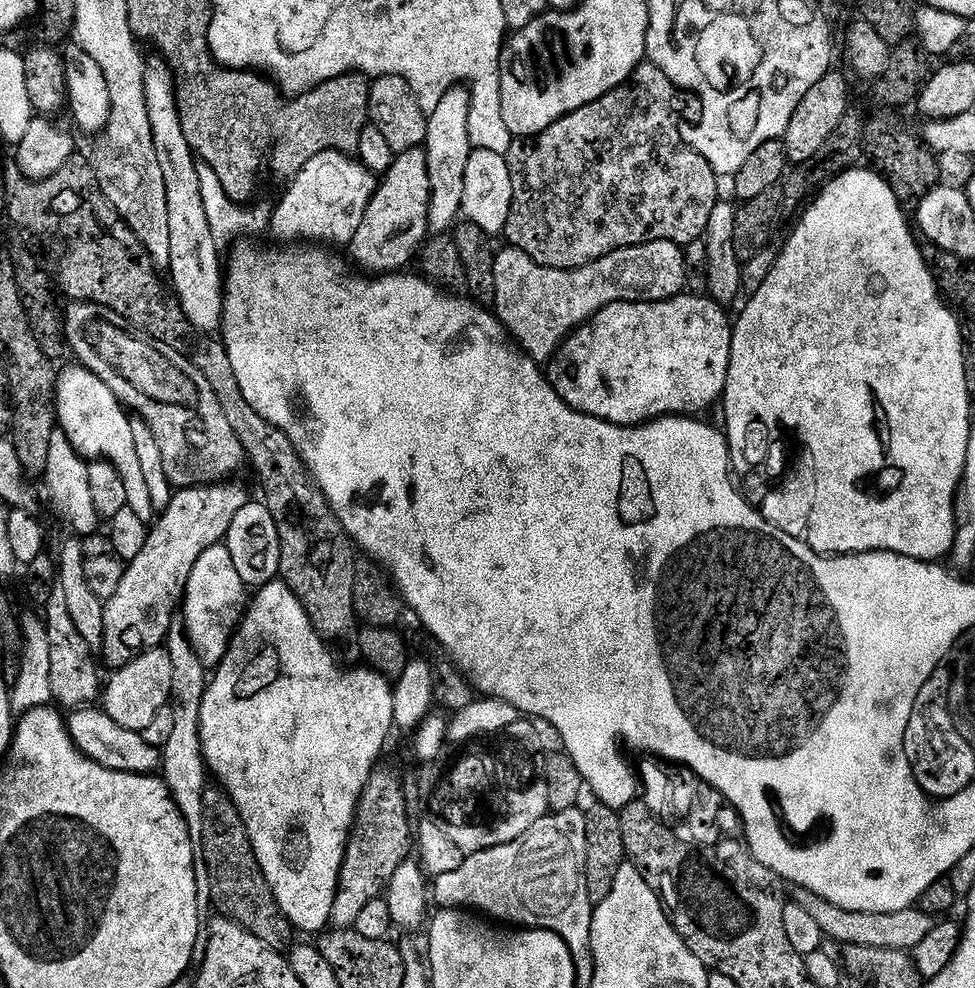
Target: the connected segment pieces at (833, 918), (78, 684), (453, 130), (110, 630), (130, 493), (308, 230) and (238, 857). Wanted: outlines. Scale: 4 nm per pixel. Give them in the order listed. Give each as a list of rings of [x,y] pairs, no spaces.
[[[793,887],[790,892],[791,903],[802,906],[811,915],[818,930],[829,941],[840,944],[844,948],[850,946],[866,946],[874,950],[898,950],[899,952],[911,953],[913,948],[930,934],[934,923],[933,917],[921,912],[919,907],[913,906],[906,910],[898,910],[890,914],[870,914],[858,910],[842,910],[842,906],[834,906],[834,902],[826,902],[818,894],[814,894],[805,888]]]
[[[53,595],[45,612],[48,613],[43,613],[42,619],[46,626],[46,638],[50,638],[50,690],[53,701],[61,709],[68,708],[67,710],[95,705],[102,696],[102,680],[100,684],[100,676],[96,673],[90,649],[74,627],[74,618],[70,618],[70,610],[66,610],[64,595]]]
[[[453,86],[428,116],[428,137],[425,138],[423,147],[430,170],[428,230],[432,234],[447,233],[461,215],[462,190],[466,187],[466,162],[470,162],[474,151],[468,129],[472,107],[474,107],[473,93],[467,87]]]
[[[221,482],[198,488],[179,489],[173,495],[170,506],[166,506],[166,510],[159,513],[158,519],[151,525],[146,538],[146,546],[142,546],[142,554],[138,554],[138,558],[127,561],[118,590],[104,605],[102,653],[104,652],[104,660],[109,664],[109,669],[124,668],[130,662],[134,662],[134,658],[138,658],[143,652],[161,647],[167,641],[168,633],[174,626],[174,621],[172,621],[174,612],[176,610],[177,613],[181,607],[194,562],[198,562],[198,558],[202,558],[202,554],[206,554],[210,546],[221,543],[227,537],[230,522],[234,522],[238,510],[242,510],[242,506],[250,503],[247,490],[240,484],[232,483],[236,482]]]
[[[71,366],[56,377],[56,423],[59,431],[64,432],[74,451],[85,461],[107,460],[122,476],[122,486],[126,488],[128,507],[145,522],[153,519],[150,493],[134,450],[132,420],[120,399],[94,374],[85,368]]]
[[[323,152],[318,158],[310,158],[302,170],[292,177],[280,205],[272,212],[272,232],[280,242],[311,242],[316,246],[332,246],[328,244],[351,245],[354,234],[358,234],[358,226],[362,226],[362,218],[366,218],[366,210],[370,206],[372,196],[376,192],[377,177],[347,152]]]
[[[216,786],[204,789],[202,826],[198,829],[198,859],[206,862],[206,870],[210,873],[212,908],[219,915],[242,926],[254,934],[254,938],[271,948],[284,950],[284,947],[287,949],[293,943],[294,929],[282,914],[262,874],[260,863],[246,834],[246,826],[227,792]]]

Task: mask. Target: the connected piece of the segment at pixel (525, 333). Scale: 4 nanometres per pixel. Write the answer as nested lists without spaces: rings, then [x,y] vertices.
[[[659,240],[646,242],[638,246],[630,246],[622,250],[614,250],[594,262],[581,268],[562,270],[561,268],[544,268],[534,258],[530,258],[522,250],[504,246],[496,252],[494,262],[494,294],[496,302],[494,311],[504,323],[509,336],[519,344],[521,350],[544,366],[555,357],[557,348],[576,331],[580,325],[587,322],[594,314],[598,314],[606,306],[614,302],[662,302],[685,291],[686,266],[684,265],[684,249],[674,242]]]

